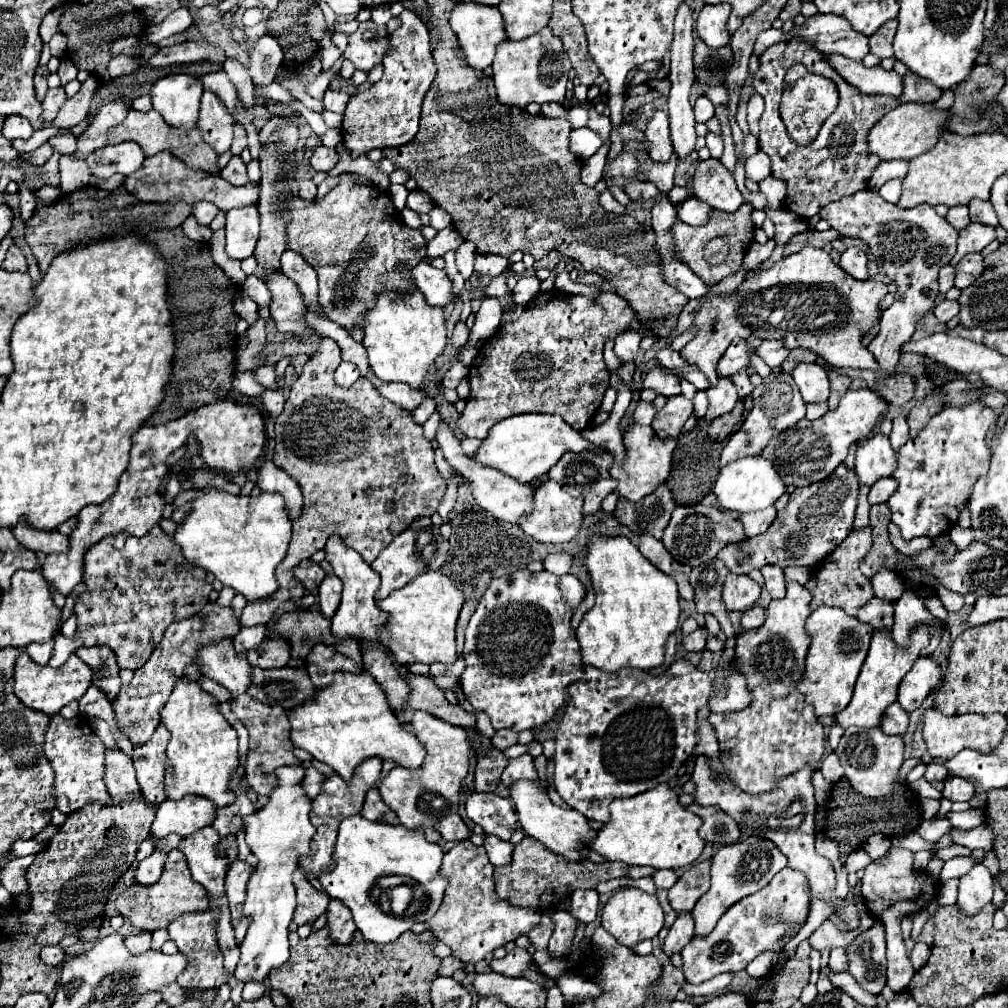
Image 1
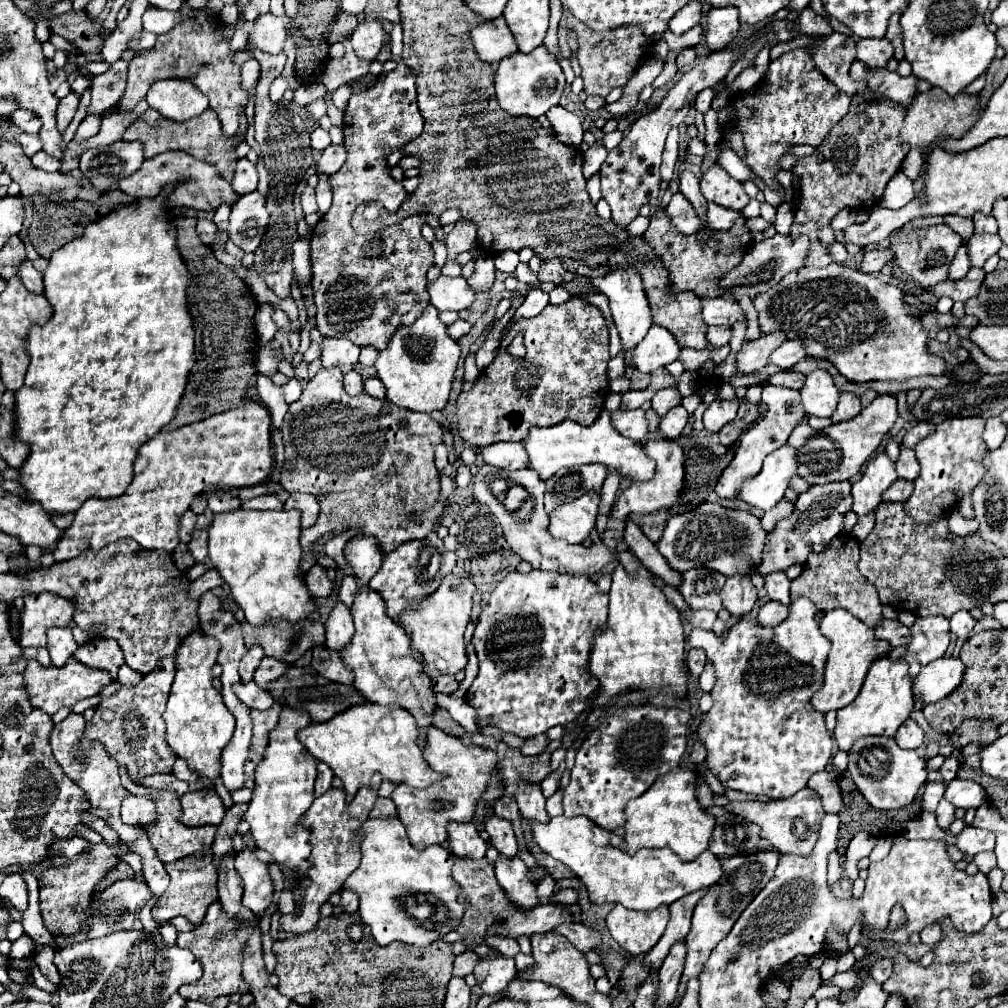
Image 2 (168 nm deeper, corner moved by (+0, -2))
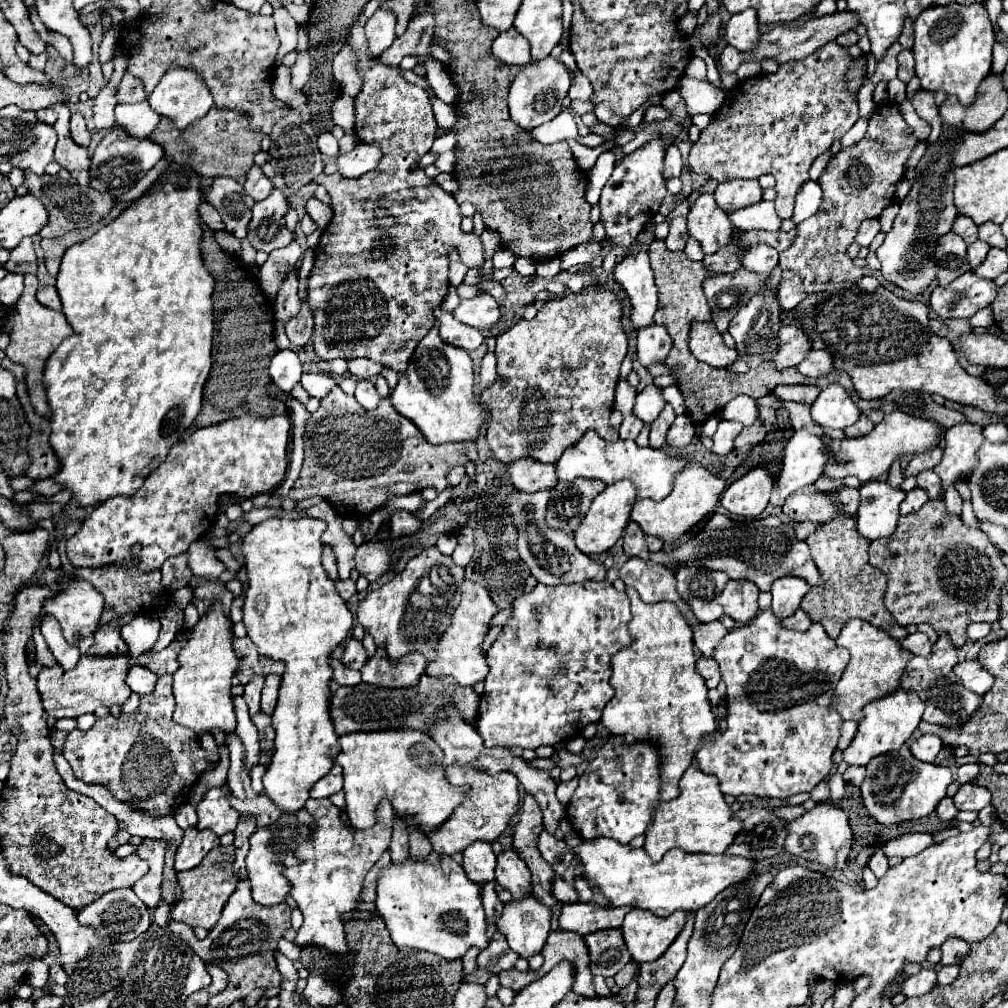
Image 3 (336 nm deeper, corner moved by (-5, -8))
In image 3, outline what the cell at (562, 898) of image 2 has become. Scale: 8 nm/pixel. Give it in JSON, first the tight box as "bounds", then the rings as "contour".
{"bounds":[497,895,551,959],"contour":[[[527,895],[521,901],[509,901],[497,929],[507,935],[509,947],[523,959],[531,959],[541,953],[549,935],[551,909],[537,901],[537,897]]]}

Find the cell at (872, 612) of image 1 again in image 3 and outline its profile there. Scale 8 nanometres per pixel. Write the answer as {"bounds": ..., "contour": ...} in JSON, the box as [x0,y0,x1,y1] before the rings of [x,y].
{"bounds":[901,633,933,657],"contour":[[[913,633],[913,635],[909,635],[909,637],[905,637],[901,641],[901,647],[911,651],[913,655],[927,657],[931,653],[931,649],[933,649],[933,643],[929,641],[929,637],[925,633]]]}

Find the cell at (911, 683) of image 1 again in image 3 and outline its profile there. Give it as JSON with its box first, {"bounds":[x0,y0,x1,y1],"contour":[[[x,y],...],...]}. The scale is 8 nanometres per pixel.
{"bounds":[953,659,993,693],"contour":[[[977,659],[957,663],[953,673],[961,679],[961,685],[965,685],[975,693],[987,693],[993,687],[993,675],[987,673]]]}

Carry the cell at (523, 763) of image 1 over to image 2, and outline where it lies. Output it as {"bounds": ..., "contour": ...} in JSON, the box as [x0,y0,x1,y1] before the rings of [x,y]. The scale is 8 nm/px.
{"bounds":[516,779,548,821],"contour":[[[520,779],[516,787],[516,803],[524,819],[536,819],[536,821],[548,821],[546,813],[546,797],[540,791],[540,783],[528,783],[528,779]]]}

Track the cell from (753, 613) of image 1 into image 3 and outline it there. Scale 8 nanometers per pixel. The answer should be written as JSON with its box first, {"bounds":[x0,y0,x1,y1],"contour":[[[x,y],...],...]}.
{"bounds":[783,609,813,631],"contour":[[[797,609],[797,613],[795,613],[795,615],[791,615],[791,617],[783,619],[783,625],[785,625],[787,629],[805,631],[805,629],[809,629],[809,625],[813,625],[813,621],[811,621],[811,617],[809,617],[803,609]]]}

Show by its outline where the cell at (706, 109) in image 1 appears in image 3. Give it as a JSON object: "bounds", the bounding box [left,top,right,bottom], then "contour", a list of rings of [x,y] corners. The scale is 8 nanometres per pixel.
{"bounds":[679,77,725,117],"contour":[[[683,77],[679,93],[681,93],[685,109],[691,117],[699,115],[699,113],[707,113],[707,115],[715,113],[725,99],[725,91],[715,87],[707,79],[699,81],[699,79],[691,79],[691,77]]]}

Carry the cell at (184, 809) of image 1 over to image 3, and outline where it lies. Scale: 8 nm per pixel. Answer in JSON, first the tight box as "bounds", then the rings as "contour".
{"bounds":[197,789,239,837],"contour":[[[209,789],[205,793],[203,801],[197,805],[197,829],[211,829],[219,837],[229,831],[235,831],[239,811],[229,805],[227,797],[227,789]]]}

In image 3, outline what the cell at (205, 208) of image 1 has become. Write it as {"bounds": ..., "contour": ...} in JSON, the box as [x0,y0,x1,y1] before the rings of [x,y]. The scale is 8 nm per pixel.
{"bounds":[207,177,255,239],"contour":[[[217,177],[209,187],[207,201],[221,213],[225,229],[237,239],[247,237],[247,225],[251,221],[251,209],[255,201],[245,195],[243,185],[231,177]]]}

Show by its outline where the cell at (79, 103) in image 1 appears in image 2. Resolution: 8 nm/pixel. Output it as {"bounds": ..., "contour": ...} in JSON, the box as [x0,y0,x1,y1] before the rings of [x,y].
{"bounds":[88,59,128,115],"contour":[[[120,59],[110,67],[110,71],[92,77],[88,113],[100,115],[119,102],[126,87],[126,73],[128,73],[128,61]]]}

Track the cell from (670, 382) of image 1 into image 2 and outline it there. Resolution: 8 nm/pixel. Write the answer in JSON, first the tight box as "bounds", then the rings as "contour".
{"bounds":[652,387,682,415],"contour":[[[670,387],[670,389],[660,389],[654,397],[652,397],[652,409],[658,413],[658,415],[666,415],[672,407],[680,405],[682,401],[682,395],[678,389]]]}

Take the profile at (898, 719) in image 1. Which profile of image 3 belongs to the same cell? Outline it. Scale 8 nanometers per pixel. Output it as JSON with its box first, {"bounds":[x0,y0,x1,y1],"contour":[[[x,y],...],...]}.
{"bounds":[911,735,943,763],"contour":[[[923,735],[911,745],[911,753],[913,753],[913,757],[917,757],[921,761],[935,763],[941,747],[943,747],[943,741],[937,735]]]}

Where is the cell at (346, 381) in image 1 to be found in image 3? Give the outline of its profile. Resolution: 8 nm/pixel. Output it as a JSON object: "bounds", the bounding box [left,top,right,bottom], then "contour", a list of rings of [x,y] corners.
{"bounds":[355,379,381,409],"contour":[[[361,379],[361,381],[357,381],[355,399],[357,399],[359,405],[363,405],[365,409],[377,409],[377,405],[381,403],[381,395],[377,393],[373,381],[369,381],[369,379]]]}

